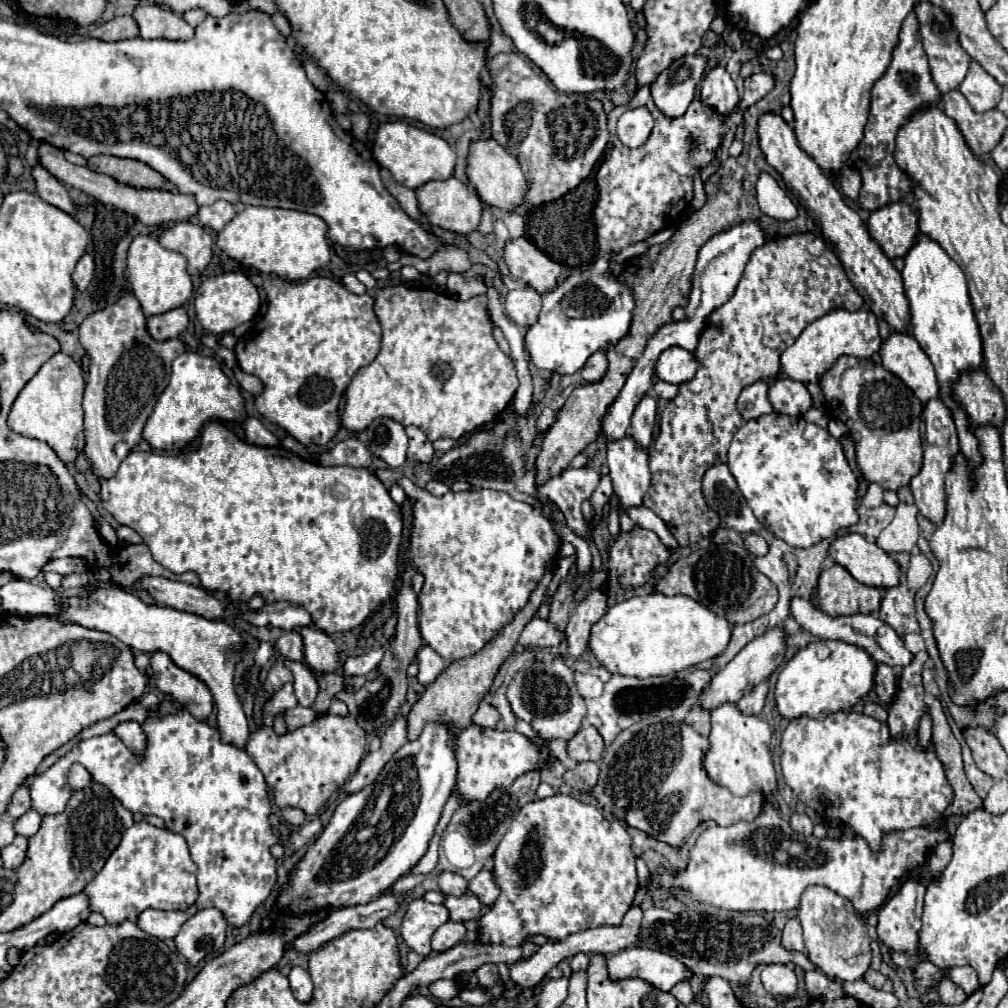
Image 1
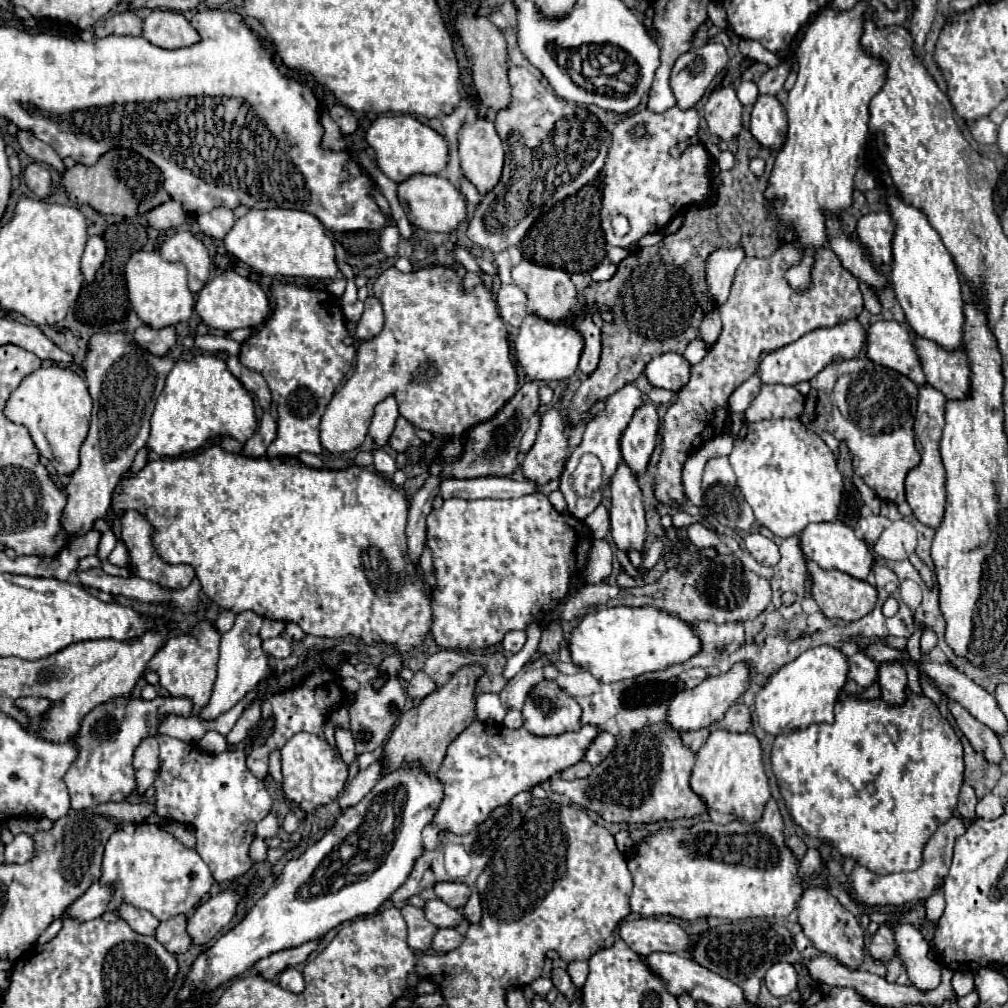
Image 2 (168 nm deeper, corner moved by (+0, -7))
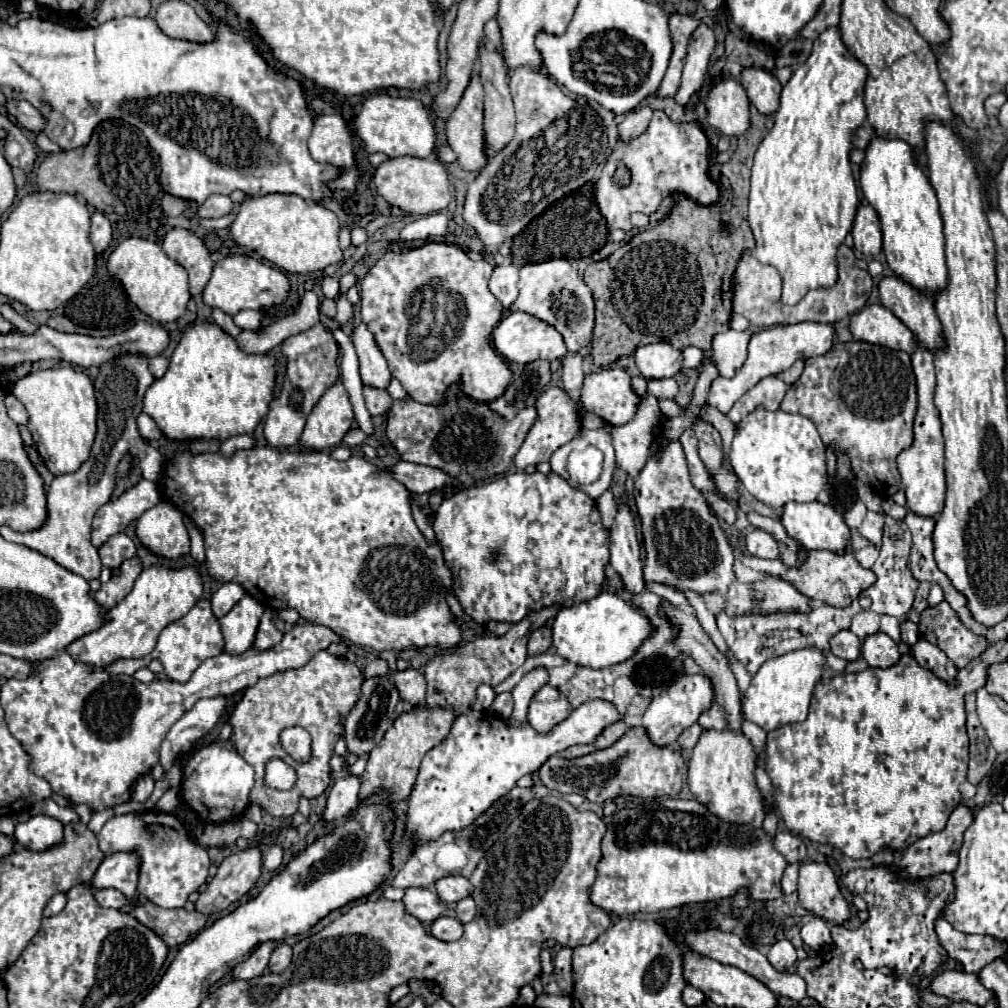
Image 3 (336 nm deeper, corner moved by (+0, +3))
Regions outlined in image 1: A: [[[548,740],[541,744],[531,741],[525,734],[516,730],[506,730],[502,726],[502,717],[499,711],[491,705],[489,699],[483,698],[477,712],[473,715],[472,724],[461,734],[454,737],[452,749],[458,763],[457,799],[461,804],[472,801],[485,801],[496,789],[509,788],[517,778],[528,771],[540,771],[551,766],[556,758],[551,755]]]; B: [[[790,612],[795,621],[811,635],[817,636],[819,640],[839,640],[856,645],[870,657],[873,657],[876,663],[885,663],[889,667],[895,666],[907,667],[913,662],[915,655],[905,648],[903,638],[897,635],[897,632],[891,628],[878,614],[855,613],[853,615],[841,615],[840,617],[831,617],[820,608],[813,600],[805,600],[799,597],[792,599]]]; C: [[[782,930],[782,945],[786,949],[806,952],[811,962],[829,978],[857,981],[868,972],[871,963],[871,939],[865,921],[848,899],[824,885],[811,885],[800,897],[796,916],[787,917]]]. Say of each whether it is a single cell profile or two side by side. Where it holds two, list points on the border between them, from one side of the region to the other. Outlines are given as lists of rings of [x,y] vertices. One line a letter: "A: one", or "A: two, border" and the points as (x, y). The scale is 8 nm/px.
A: two, border (472, 724), (492, 728), (502, 727)
B: one
C: two, border (796, 915), (801, 928), (805, 950)

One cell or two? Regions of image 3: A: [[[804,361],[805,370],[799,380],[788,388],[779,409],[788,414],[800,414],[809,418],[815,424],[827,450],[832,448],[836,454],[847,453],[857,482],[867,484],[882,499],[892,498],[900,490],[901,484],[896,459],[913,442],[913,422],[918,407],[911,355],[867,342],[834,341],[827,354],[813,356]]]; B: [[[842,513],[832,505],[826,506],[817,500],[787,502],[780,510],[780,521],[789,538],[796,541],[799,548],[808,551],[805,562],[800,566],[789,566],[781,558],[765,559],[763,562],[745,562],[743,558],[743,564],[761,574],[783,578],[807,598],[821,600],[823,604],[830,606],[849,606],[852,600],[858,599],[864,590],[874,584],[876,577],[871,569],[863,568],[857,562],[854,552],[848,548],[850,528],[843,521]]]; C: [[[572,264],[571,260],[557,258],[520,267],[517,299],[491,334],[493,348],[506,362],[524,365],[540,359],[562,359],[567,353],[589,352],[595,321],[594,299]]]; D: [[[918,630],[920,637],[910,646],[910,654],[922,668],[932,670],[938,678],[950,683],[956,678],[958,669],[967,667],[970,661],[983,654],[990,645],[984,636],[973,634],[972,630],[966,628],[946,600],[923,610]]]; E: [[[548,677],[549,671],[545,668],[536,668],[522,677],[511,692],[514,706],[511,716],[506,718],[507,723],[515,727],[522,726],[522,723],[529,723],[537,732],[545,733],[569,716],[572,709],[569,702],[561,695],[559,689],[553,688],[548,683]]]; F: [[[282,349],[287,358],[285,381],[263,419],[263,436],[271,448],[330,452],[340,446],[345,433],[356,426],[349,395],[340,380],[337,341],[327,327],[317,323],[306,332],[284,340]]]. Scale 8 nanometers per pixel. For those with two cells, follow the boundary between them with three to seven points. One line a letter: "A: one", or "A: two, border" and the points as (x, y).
A: one
B: two, border (847, 547), (840, 553), (831, 549), (813, 549), (808, 551)
C: two, border (510, 310), (516, 309), (530, 313), (548, 323), (562, 337), (568, 352)
D: two, border (920, 637), (936, 645), (953, 662), (957, 669)
E: two, border (548, 683), (545, 683), (529, 700), (527, 707), (528, 722)
F: two, border (339, 379), (317, 400), (306, 416), (304, 427), (298, 440), (299, 447)

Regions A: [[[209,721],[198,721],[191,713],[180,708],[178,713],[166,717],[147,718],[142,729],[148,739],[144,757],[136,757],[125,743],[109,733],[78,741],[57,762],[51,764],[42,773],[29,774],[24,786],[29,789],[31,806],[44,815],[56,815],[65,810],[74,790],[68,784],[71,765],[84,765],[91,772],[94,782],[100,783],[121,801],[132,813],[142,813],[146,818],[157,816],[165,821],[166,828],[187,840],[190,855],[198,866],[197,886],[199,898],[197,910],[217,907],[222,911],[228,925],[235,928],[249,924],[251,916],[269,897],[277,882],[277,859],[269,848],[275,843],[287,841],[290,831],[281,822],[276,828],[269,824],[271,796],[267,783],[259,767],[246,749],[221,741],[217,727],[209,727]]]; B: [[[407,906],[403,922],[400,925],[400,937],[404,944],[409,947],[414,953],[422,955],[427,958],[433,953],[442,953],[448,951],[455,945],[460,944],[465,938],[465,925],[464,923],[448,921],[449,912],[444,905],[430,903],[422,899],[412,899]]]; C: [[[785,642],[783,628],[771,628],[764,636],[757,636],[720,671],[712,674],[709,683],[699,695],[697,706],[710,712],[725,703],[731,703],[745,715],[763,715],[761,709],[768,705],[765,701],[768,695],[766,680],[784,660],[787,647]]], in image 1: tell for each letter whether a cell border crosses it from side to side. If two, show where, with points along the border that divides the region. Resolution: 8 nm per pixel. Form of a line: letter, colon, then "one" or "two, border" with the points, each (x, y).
A: one
B: two, border (447, 920), (430, 936), (430, 949), (433, 952)
C: two, border (765, 682), (759, 682), (750, 687), (733, 703)

